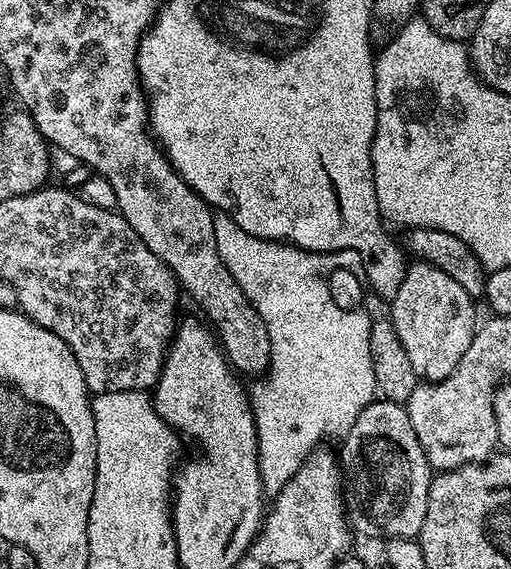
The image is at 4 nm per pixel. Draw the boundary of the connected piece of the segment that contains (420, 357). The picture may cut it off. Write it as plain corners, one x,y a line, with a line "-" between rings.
416,260
406,268
404,281
390,305
389,320
410,356
417,377
423,381
442,381
451,375
477,330
474,298
439,268

